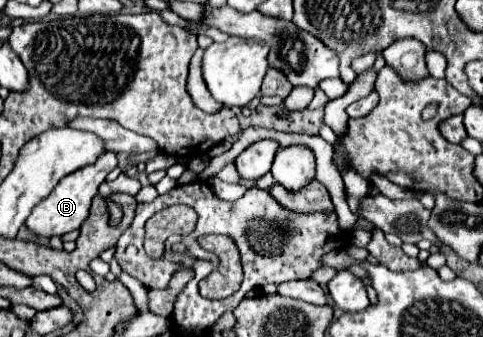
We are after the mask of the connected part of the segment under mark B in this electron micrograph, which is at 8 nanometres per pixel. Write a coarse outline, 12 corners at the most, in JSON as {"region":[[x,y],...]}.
{"region":[[117,153],[73,171],[33,207],[37,235],[79,229]]}

